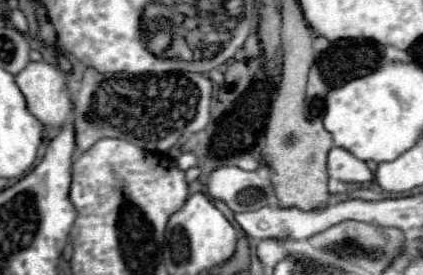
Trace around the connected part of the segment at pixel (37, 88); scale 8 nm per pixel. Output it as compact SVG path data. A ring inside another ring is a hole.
M29 63L17 77L27 109L43 125L61 127L73 111L73 99L65 75L51 63Z

